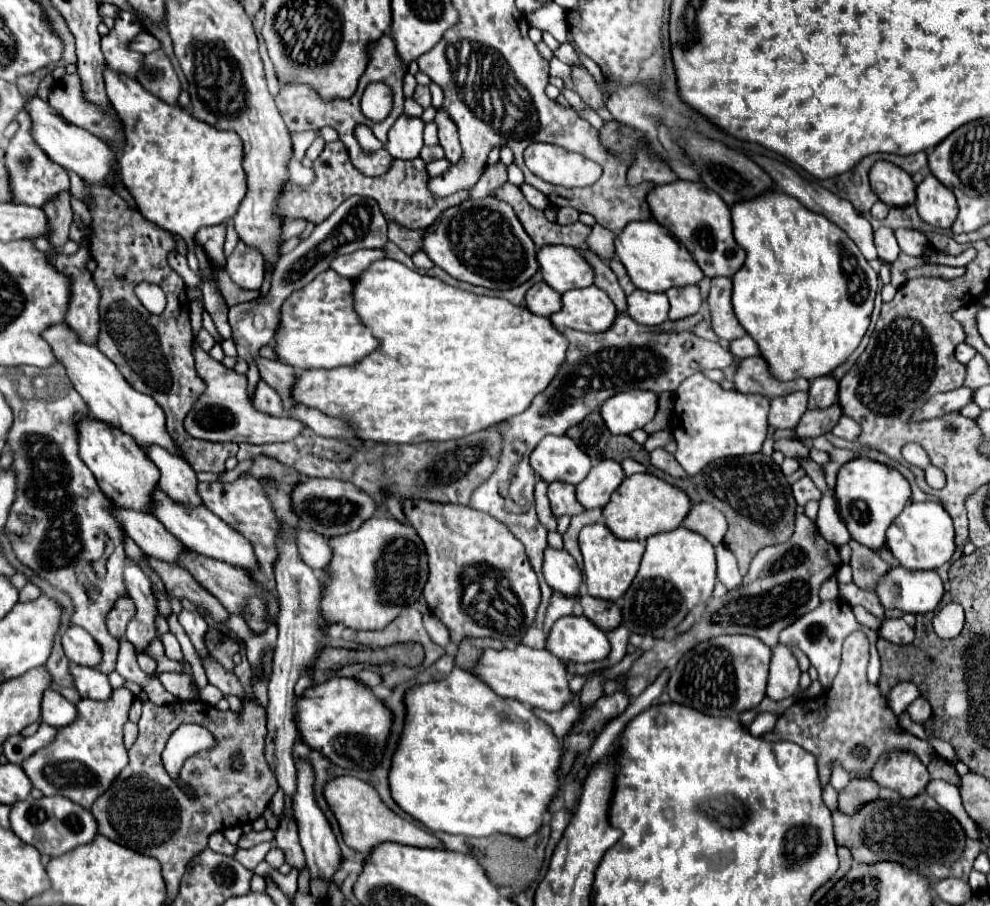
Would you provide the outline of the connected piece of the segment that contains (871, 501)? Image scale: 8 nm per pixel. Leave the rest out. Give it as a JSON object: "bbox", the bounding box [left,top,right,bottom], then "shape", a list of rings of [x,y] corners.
{"bbox":[834,457,910,549],"shape":[[[858,457],[842,465],[838,471],[834,495],[838,503],[838,515],[848,527],[852,539],[870,549],[880,549],[886,541],[886,529],[910,501],[910,485],[896,469],[890,469],[872,459]]]}

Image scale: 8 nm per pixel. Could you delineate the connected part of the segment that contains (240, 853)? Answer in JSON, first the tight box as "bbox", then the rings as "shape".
{"bbox":[234,841,272,869],"shape":[[[266,841],[266,843],[260,843],[260,845],[252,847],[252,849],[238,849],[234,857],[236,857],[236,861],[240,861],[246,869],[254,869],[260,861],[264,861],[264,855],[270,851],[270,847],[272,847],[272,843]]]}

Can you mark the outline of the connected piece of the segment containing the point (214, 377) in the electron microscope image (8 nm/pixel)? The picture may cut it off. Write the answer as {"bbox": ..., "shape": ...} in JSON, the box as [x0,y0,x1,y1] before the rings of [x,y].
{"bbox":[184,343,304,445],"shape":[[[194,343],[194,357],[196,357],[196,369],[206,383],[206,391],[194,403],[184,421],[184,427],[192,437],[206,441],[234,441],[234,443],[246,441],[262,445],[274,441],[292,441],[292,437],[300,435],[300,429],[304,429],[302,421],[292,417],[268,417],[266,413],[254,407],[254,401],[248,393],[246,375],[224,367],[220,361],[204,353],[196,343]]]}

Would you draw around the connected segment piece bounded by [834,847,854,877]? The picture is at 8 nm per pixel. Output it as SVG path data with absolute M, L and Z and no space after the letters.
M838 847L838 859L840 859L840 869L836 871L834 877L844 877L848 873L848 869L852 867L854 861L850 857L850 851L848 849L842 849L842 847Z

